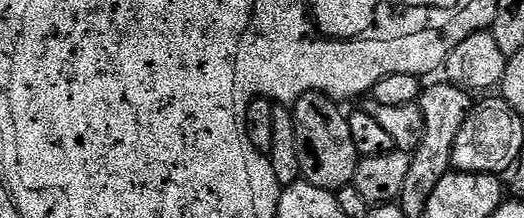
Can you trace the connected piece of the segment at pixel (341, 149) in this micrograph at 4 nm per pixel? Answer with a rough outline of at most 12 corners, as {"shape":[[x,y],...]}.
{"shape":[[321,92],[293,103],[299,176],[343,191],[360,163],[348,114]]}

